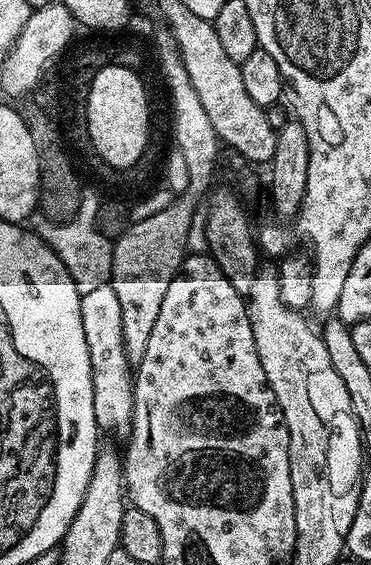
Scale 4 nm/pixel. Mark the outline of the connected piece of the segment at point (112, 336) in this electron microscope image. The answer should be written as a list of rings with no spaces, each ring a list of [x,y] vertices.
[[[111,283],[98,286],[80,297],[82,334],[86,334],[86,350],[90,350],[90,374],[94,386],[94,418],[101,433],[113,432],[120,438],[132,433],[134,414],[134,365],[128,360],[126,342],[122,338],[122,305]]]

